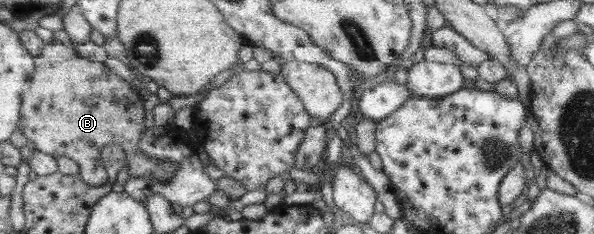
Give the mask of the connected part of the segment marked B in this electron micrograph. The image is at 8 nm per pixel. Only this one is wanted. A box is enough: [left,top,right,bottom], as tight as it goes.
[21,42,176,186]

